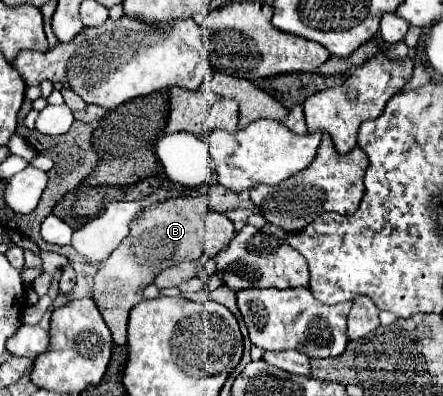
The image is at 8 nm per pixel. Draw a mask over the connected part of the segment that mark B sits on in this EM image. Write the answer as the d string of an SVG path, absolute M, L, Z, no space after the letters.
M179 196L179 198L167 198L163 202L153 202L151 206L143 208L143 212L131 222L131 232L129 236L117 246L117 250L101 264L97 276L95 276L95 286L93 286L93 300L107 324L107 328L111 330L111 336L113 336L113 344L125 344L127 342L127 318L129 318L129 312L131 308L141 300L141 292L145 286L149 286L155 276L165 270L167 266L175 266L183 260L197 260L199 256L205 256L205 258L215 258L219 250L223 250L229 240L231 240L231 234L233 234L233 222L213 210L213 208L207 208L207 216L205 216L205 222L207 222L207 234L205 234L205 252L203 252L203 244L201 244L201 234L199 230L203 230L203 212L205 208L197 210L197 198L187 198L187 196Z

